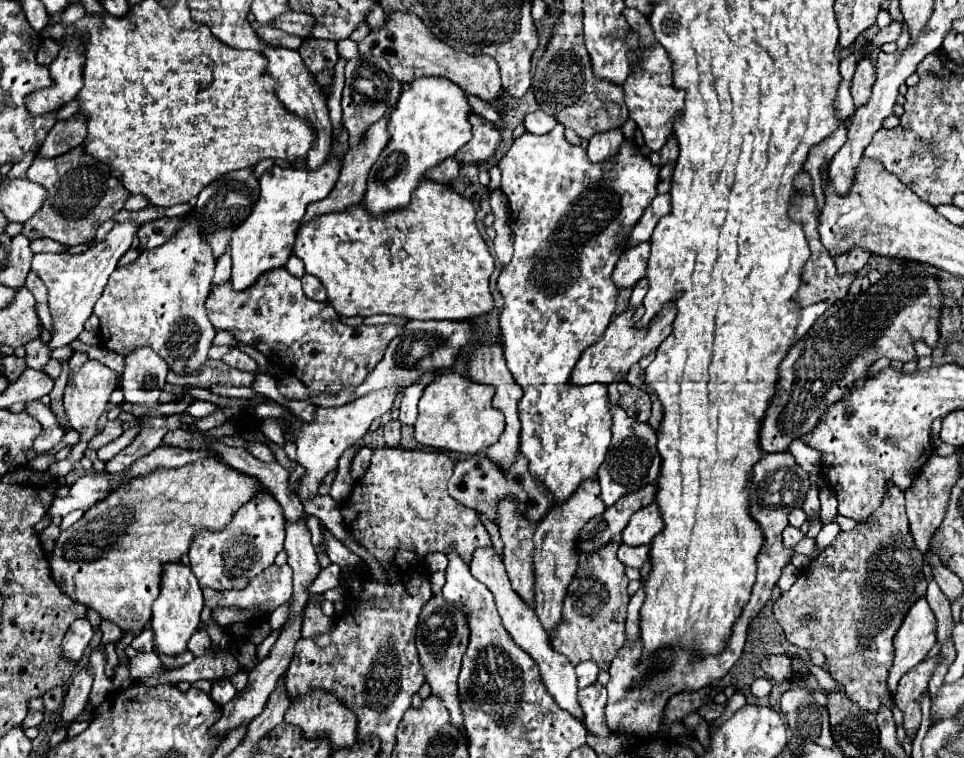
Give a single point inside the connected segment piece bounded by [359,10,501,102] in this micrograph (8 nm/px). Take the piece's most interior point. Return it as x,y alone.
404,41

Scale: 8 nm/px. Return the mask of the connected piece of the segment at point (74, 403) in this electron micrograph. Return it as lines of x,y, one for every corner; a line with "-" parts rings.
87,360
77,372
73,372
69,376
69,382
67,382
67,388
63,394
63,406
65,406
65,414
71,422
71,428
77,430
83,440
91,440
97,436
97,422
99,422
101,414
105,412
111,392
115,390
115,380
117,380
117,374
97,360

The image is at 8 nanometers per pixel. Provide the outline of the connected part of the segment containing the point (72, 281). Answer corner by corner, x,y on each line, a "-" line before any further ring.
125,220
125,222
117,222
101,242
87,248
83,254
77,256
67,252
35,254
31,270
45,282
49,290
49,312
53,318
53,332
51,332
51,340
47,342
49,350
71,344
83,332
85,320
91,316
95,302
101,298
101,292
111,272
117,268
119,258
131,248
137,230
139,230
139,222

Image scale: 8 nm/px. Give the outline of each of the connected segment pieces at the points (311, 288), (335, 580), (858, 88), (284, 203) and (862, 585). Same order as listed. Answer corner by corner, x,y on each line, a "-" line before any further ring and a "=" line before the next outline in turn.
305,274
301,278
303,282
303,290
305,290
305,296
307,298
313,298
313,300
327,300
327,292
323,288
323,284
319,282
319,278
311,276
311,274
=
331,563
325,569
321,569
307,593
309,595
316,595
338,587
340,585
340,573
340,567
334,563
=
865,58
857,64
857,70
855,70
855,76
851,82
851,96
855,100
855,106
861,106
869,100
873,82
875,82
875,68
873,68
871,60
=
341,126
341,134
337,138
337,148
331,148
325,164
321,164
317,170
273,166
259,178
259,184
261,184
259,200
257,200
251,216
247,216
247,220
243,220
243,224
231,236
231,256
233,256
231,284
235,290
245,290
263,272
273,270
277,266
285,266
287,258
291,256
295,232
301,224
307,204
329,196
331,188
335,186
335,180
339,178
339,170
341,170
347,150
349,150
347,132
=
887,484
887,496
877,512
871,514
863,524
857,524
851,532
841,532
831,546
827,546
805,570
801,570
791,590
781,594
781,598
775,602
773,612
793,646
807,650
815,648
825,654
829,674
845,686
849,700
867,712
877,712
879,706
893,706
893,696
887,688
887,674
895,656
893,636
899,630
907,608
911,608
913,600
923,598
925,590
927,578
923,576
923,552
915,548
909,532
903,490

